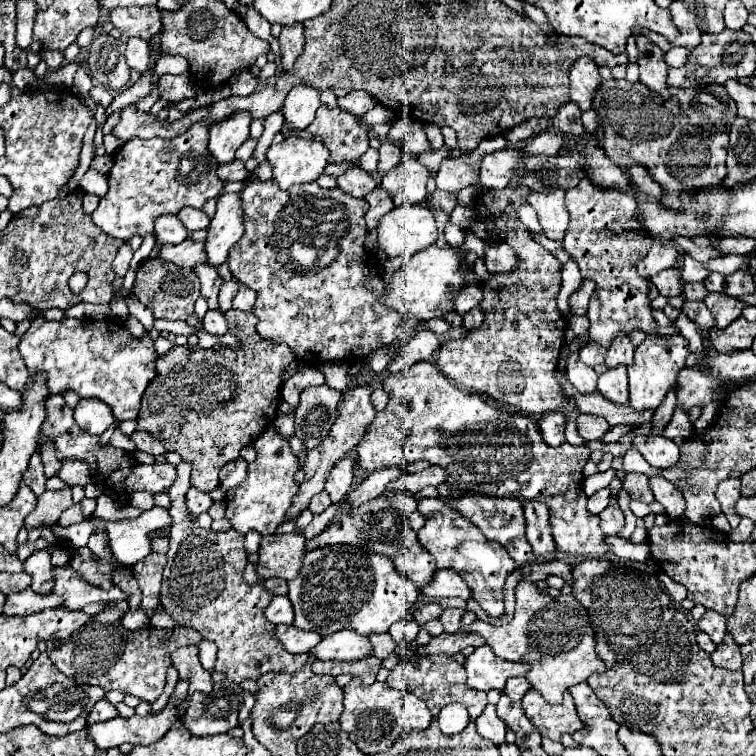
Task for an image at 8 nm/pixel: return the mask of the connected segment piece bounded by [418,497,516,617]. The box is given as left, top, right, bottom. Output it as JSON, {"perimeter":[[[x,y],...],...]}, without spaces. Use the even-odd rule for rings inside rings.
{"perimeter":[[[440,497],[420,499],[420,513],[426,519],[424,527],[418,531],[418,541],[430,555],[434,555],[438,569],[454,569],[468,583],[472,599],[486,611],[490,617],[500,617],[504,613],[502,587],[506,577],[516,569],[514,559],[510,559],[506,547],[488,541],[478,527],[468,519],[460,517],[458,511],[450,509]]]}

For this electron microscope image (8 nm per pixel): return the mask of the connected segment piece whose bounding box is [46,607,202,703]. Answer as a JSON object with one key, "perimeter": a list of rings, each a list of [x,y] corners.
{"perimeter":[[[110,607],[94,615],[82,629],[78,629],[74,639],[68,641],[48,641],[48,657],[52,663],[70,679],[84,685],[98,685],[104,691],[120,689],[128,695],[156,701],[166,685],[166,671],[170,667],[170,653],[182,645],[198,645],[202,635],[188,627],[174,629],[154,629],[144,627],[140,631],[128,631],[120,625],[122,611]]]}

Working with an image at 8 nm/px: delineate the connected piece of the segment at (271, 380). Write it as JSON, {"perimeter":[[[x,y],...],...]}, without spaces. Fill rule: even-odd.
{"perimeter":[[[230,309],[230,311],[226,311],[226,321],[228,321],[228,331],[240,339],[240,347],[224,347],[224,349],[216,351],[216,349],[202,349],[202,347],[198,347],[198,345],[194,345],[194,347],[190,347],[190,345],[176,345],[176,347],[172,347],[168,353],[160,355],[160,357],[158,357],[158,363],[156,363],[158,375],[156,375],[156,377],[150,381],[150,385],[146,387],[146,391],[144,391],[144,395],[142,395],[142,403],[140,403],[140,413],[138,413],[138,419],[136,419],[140,431],[150,431],[150,435],[154,435],[168,451],[174,451],[174,453],[178,453],[184,461],[192,463],[192,481],[190,481],[190,485],[196,487],[196,489],[200,489],[200,491],[204,491],[204,493],[212,491],[212,489],[218,485],[218,469],[220,469],[224,463],[238,459],[240,449],[252,445],[254,439],[256,439],[268,425],[274,423],[274,415],[278,413],[278,405],[280,405],[280,401],[282,401],[282,393],[280,393],[280,391],[282,391],[282,373],[284,373],[284,369],[286,369],[290,363],[296,361],[296,359],[294,359],[294,353],[292,353],[286,345],[274,345],[272,341],[262,339],[262,337],[256,333],[256,323],[258,323],[258,319],[256,319],[256,315],[254,315],[252,311]]]}

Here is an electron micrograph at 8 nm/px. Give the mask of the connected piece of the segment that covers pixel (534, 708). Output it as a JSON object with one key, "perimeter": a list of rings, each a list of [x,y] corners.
{"perimeter":[[[530,689],[522,697],[522,709],[544,739],[560,741],[564,733],[576,733],[582,727],[570,693],[564,695],[564,703],[550,705],[542,699],[542,695],[538,695],[538,691]]]}

